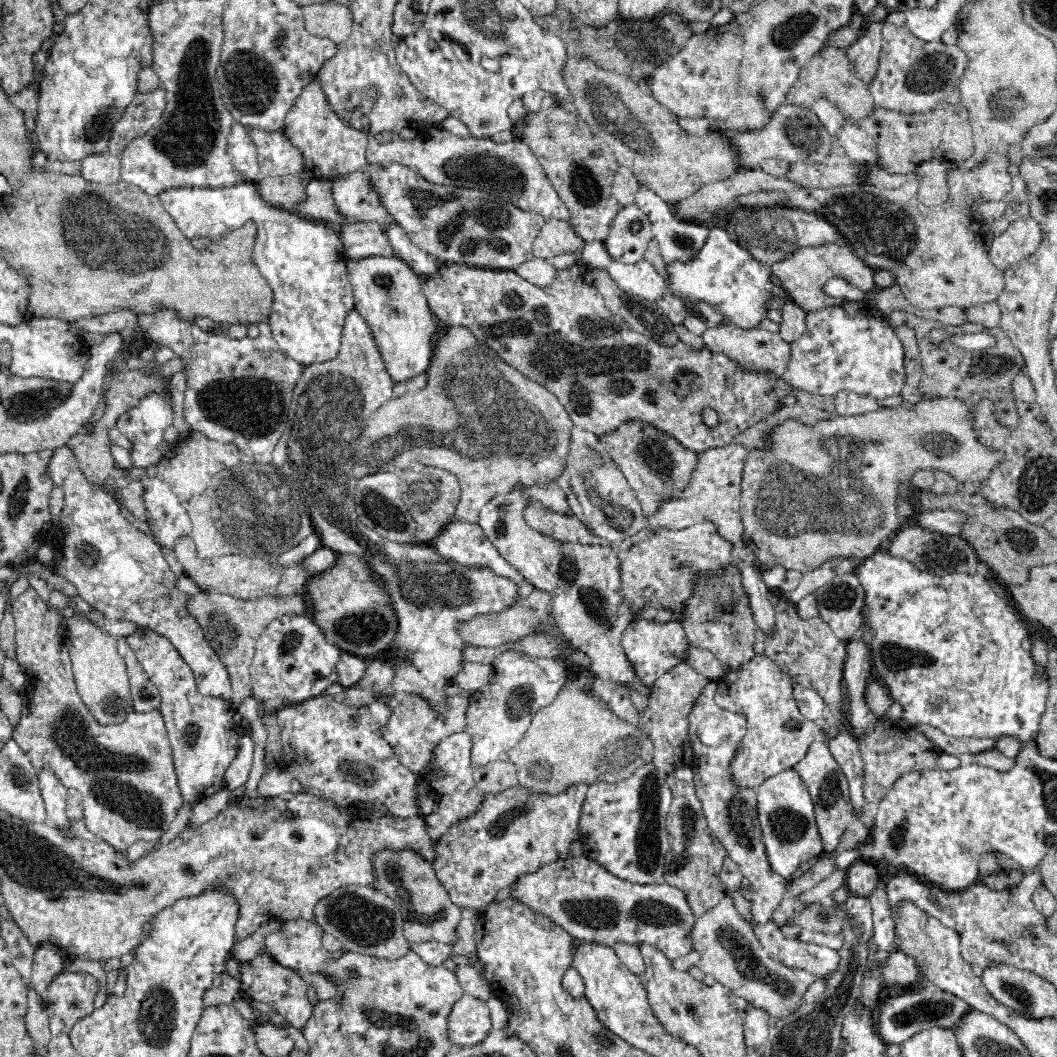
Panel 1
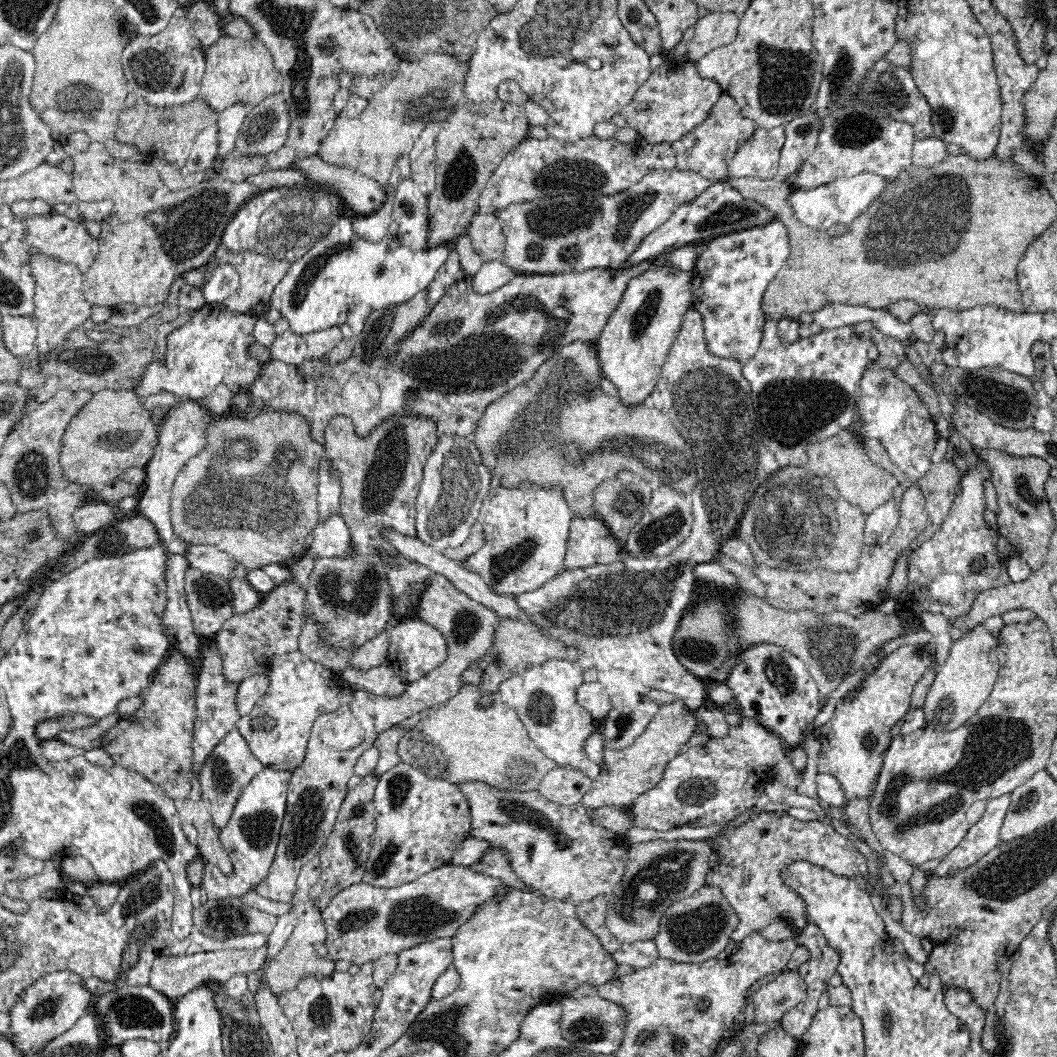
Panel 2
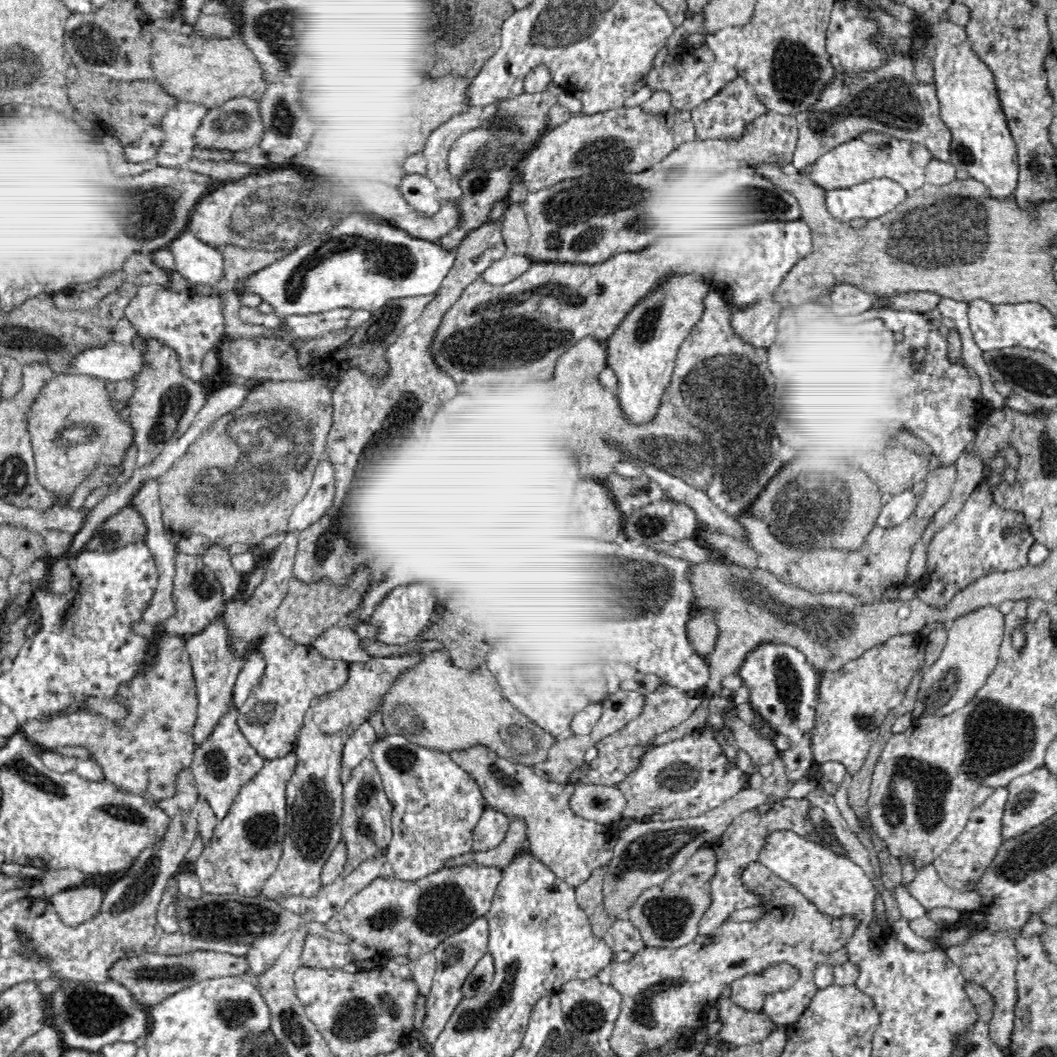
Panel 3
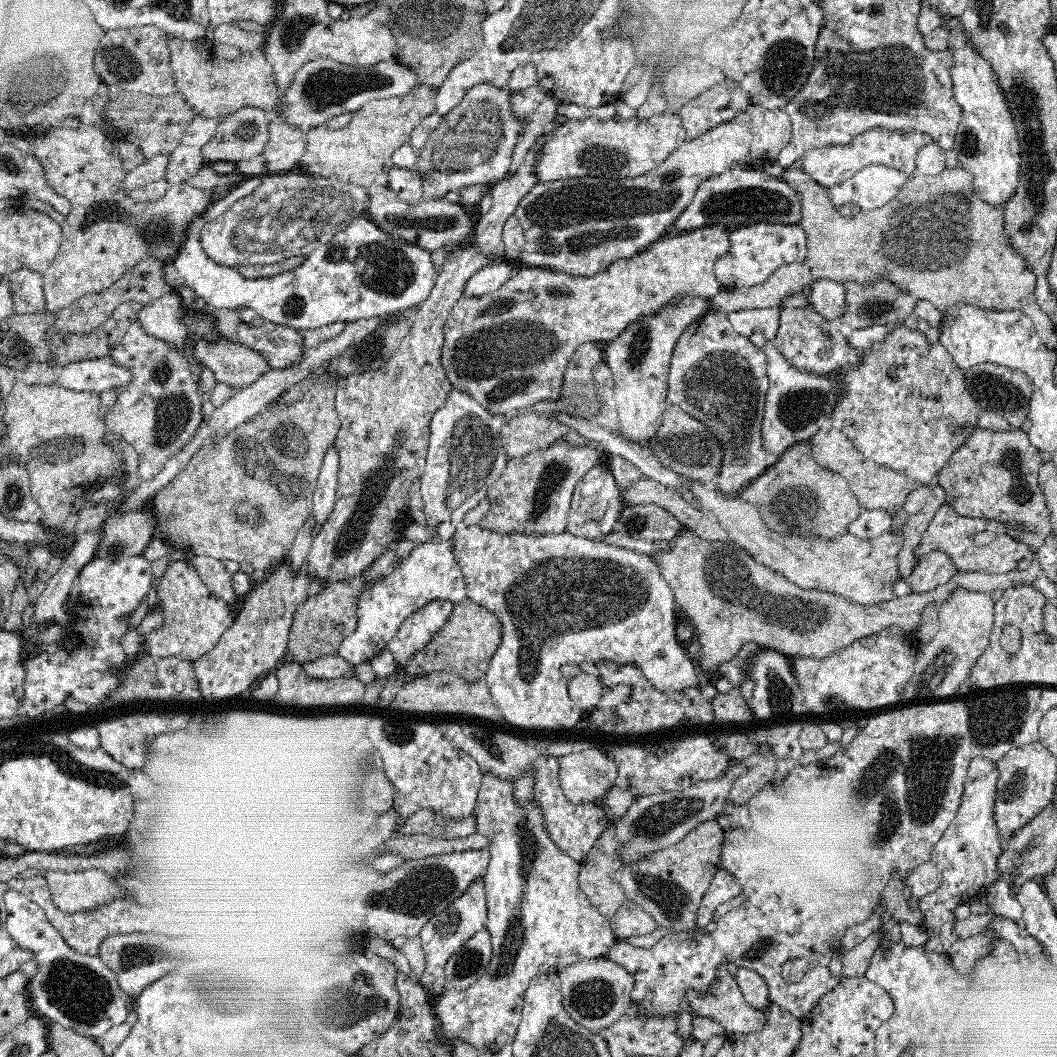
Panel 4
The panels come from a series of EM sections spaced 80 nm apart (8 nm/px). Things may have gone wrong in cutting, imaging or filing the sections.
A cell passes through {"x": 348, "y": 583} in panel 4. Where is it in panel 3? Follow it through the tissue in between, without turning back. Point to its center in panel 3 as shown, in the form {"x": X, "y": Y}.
{"x": 308, "y": 610}

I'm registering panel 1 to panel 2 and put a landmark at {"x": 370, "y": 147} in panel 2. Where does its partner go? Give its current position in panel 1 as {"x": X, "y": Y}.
{"x": 684, "y": 161}

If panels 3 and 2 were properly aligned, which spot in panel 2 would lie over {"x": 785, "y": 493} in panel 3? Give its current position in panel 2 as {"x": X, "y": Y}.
{"x": 767, "y": 501}

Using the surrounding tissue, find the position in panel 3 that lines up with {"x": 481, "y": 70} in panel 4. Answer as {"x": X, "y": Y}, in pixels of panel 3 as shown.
{"x": 496, "y": 66}

